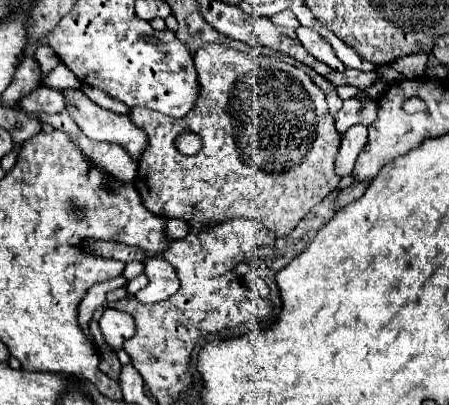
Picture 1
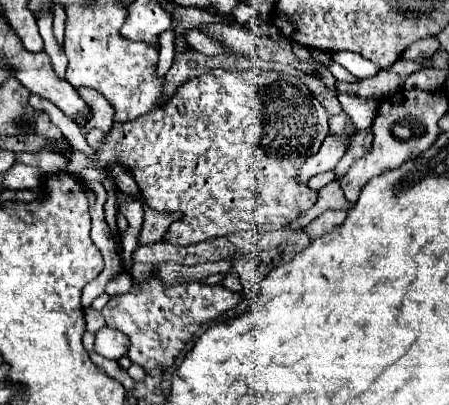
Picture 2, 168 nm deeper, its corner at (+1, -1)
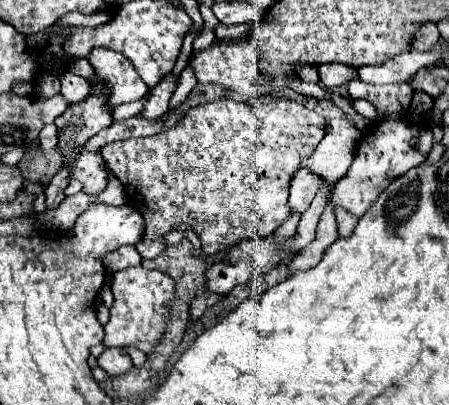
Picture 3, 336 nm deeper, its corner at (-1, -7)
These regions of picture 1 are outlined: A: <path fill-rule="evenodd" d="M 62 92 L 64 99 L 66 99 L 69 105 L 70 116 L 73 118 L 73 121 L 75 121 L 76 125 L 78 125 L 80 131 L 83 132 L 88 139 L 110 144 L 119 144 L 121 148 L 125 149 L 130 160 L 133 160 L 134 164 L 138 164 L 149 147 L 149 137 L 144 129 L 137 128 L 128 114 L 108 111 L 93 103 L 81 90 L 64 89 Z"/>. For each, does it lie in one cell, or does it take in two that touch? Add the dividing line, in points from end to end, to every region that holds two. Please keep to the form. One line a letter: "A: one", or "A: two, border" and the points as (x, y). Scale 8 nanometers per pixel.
A: one

